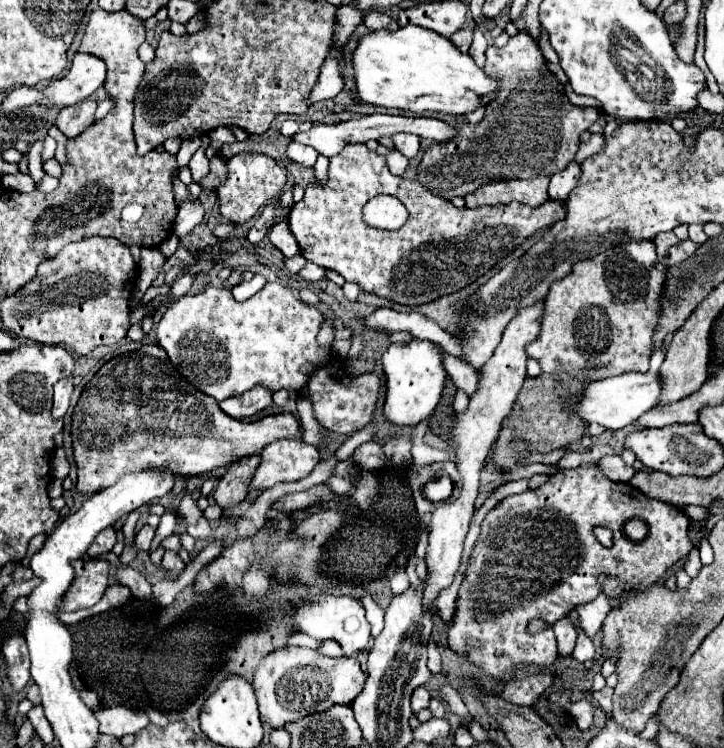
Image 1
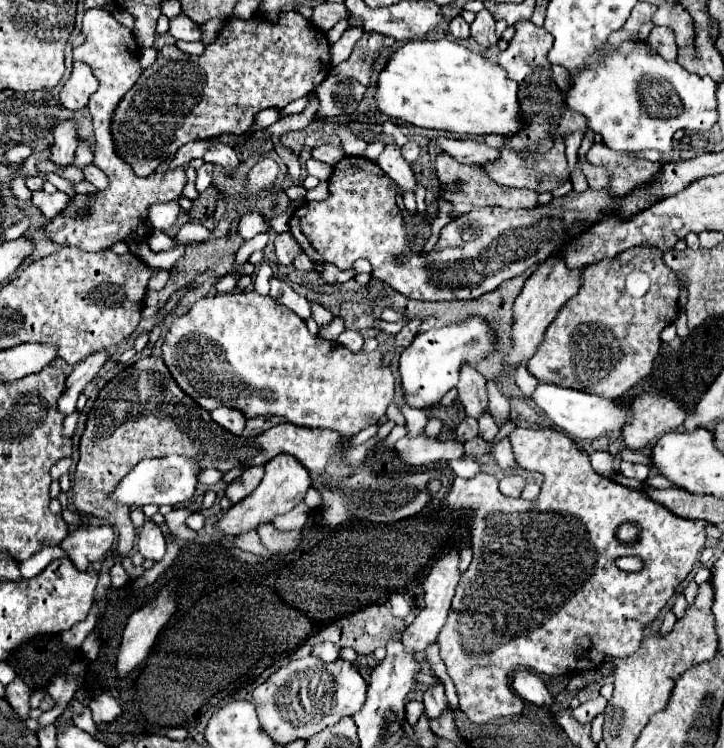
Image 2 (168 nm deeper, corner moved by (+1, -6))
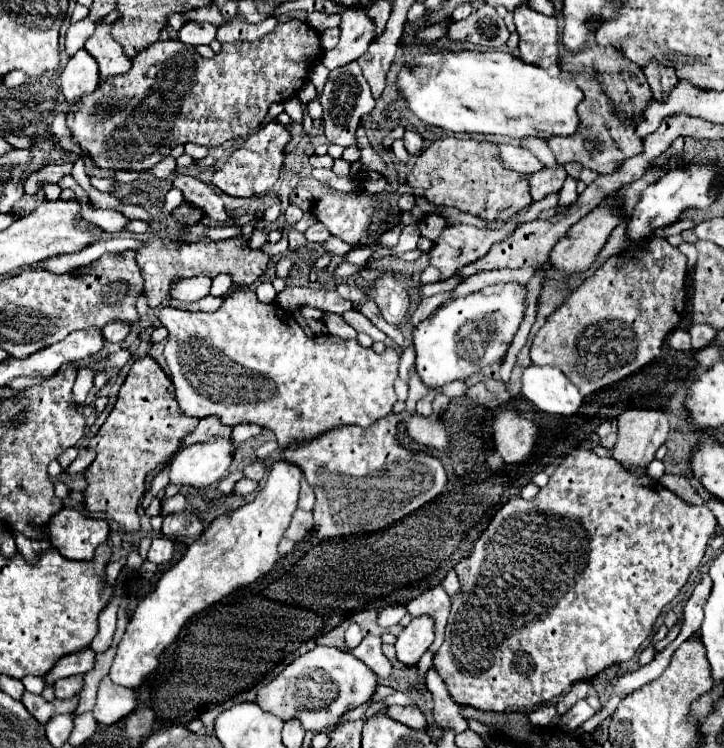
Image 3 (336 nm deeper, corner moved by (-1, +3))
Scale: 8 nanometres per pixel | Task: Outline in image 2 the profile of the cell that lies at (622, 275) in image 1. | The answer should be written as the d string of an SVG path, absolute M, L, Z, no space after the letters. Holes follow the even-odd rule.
M632 247L614 259L602 259L600 263L588 265L584 269L584 281L578 291L556 315L556 319L546 329L544 341L528 361L528 371L546 383L570 387L576 391L592 391L604 399L616 399L626 393L640 379L648 377L654 359L660 351L660 333L666 325L674 323L678 317L678 283L672 269L664 265L662 251L656 247ZM630 271L644 271L650 275L652 285L648 293L640 299L632 299L624 289L624 279Z

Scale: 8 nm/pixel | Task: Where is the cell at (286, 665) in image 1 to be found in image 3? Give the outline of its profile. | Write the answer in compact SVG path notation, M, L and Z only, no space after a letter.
M316 646L314 650L298 656L290 662L272 682L258 690L258 706L264 712L278 716L280 720L300 720L308 732L324 732L336 724L342 714L364 704L376 690L376 674L366 668L364 662L354 658L350 652Z

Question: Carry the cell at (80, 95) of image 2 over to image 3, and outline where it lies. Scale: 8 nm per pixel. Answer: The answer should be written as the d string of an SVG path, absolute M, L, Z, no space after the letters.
M78 50L62 70L60 78L66 102L74 104L78 102L78 98L82 98L84 94L92 94L98 88L98 64L86 50Z

